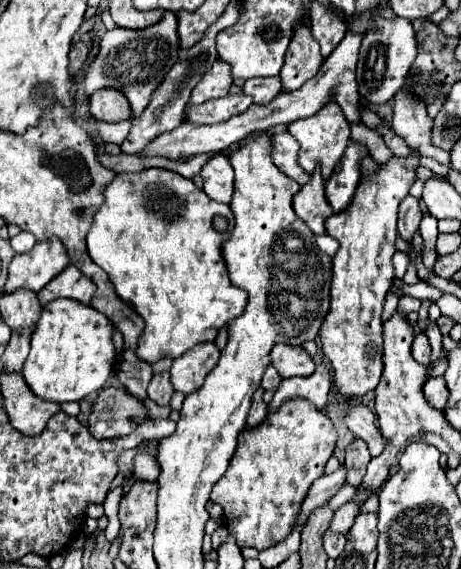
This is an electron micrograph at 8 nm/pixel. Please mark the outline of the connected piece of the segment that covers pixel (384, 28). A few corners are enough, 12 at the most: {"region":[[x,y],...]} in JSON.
{"region":[[375,17],[363,35],[357,85],[383,105],[417,55],[407,19]]}

